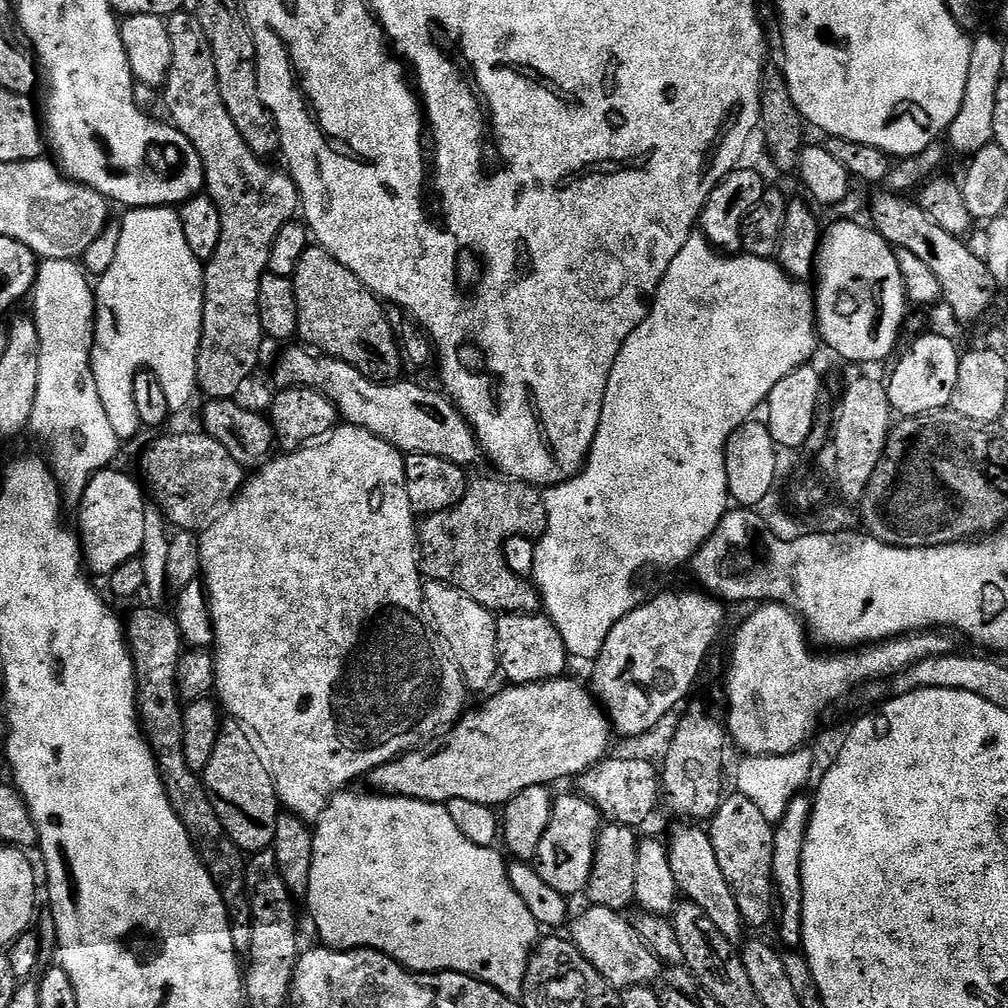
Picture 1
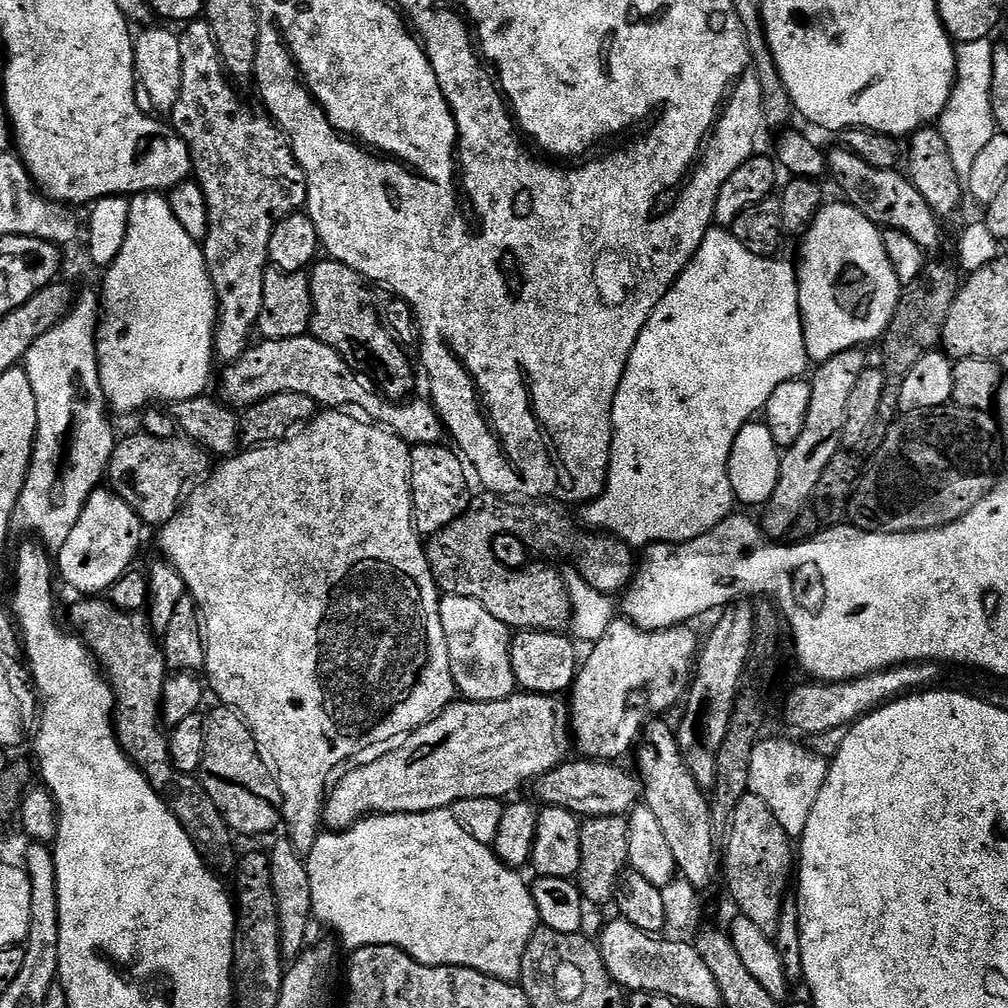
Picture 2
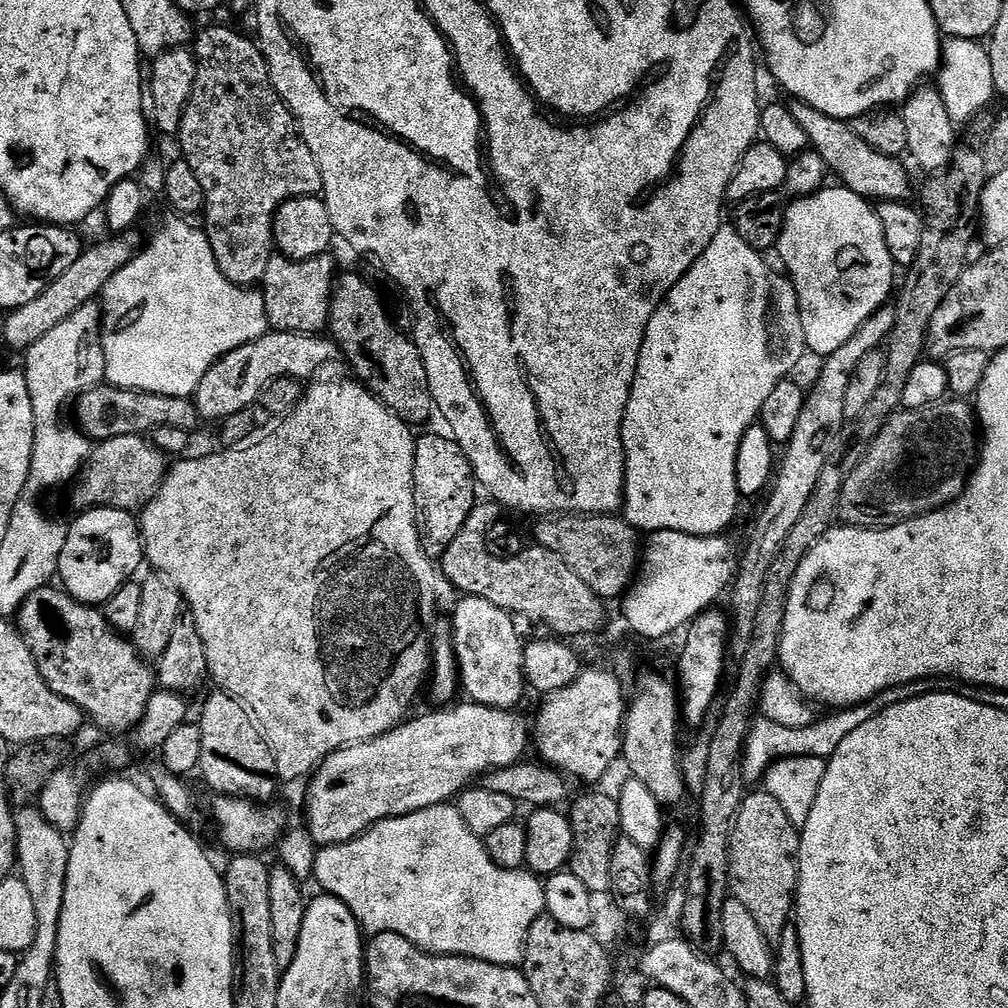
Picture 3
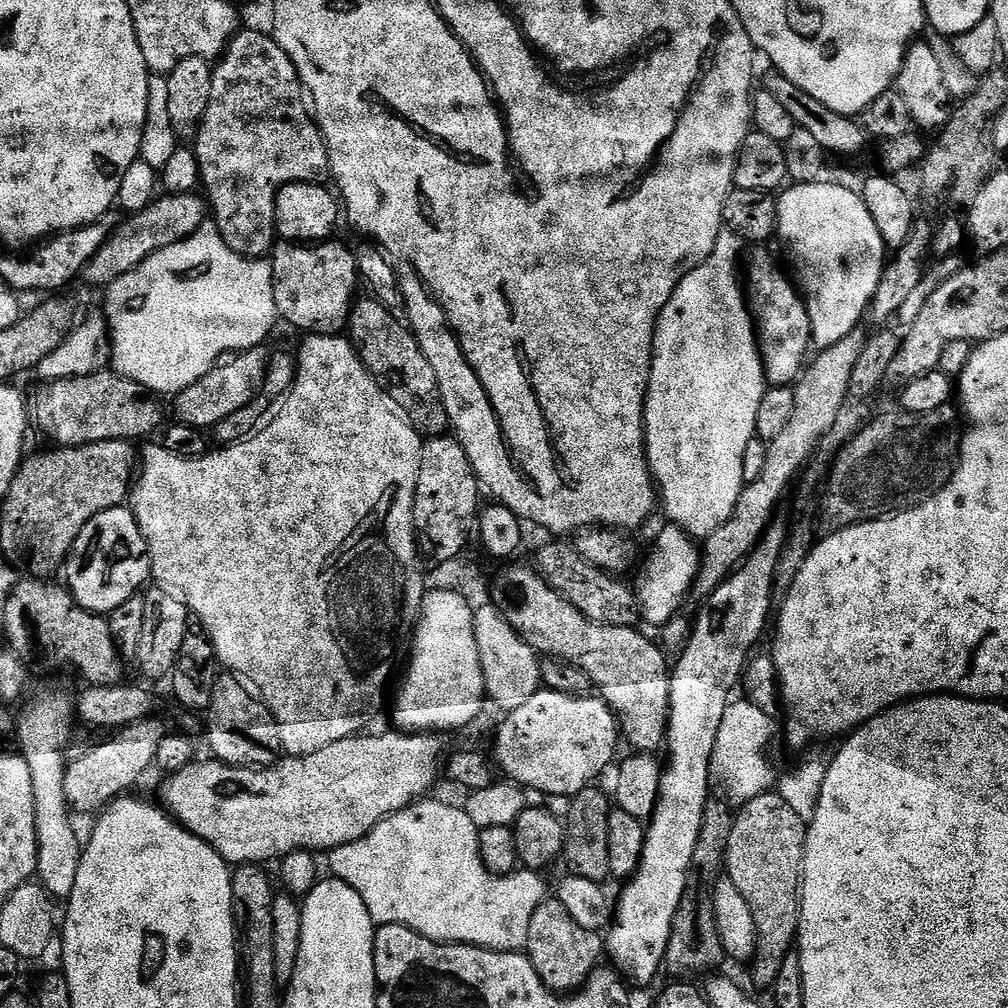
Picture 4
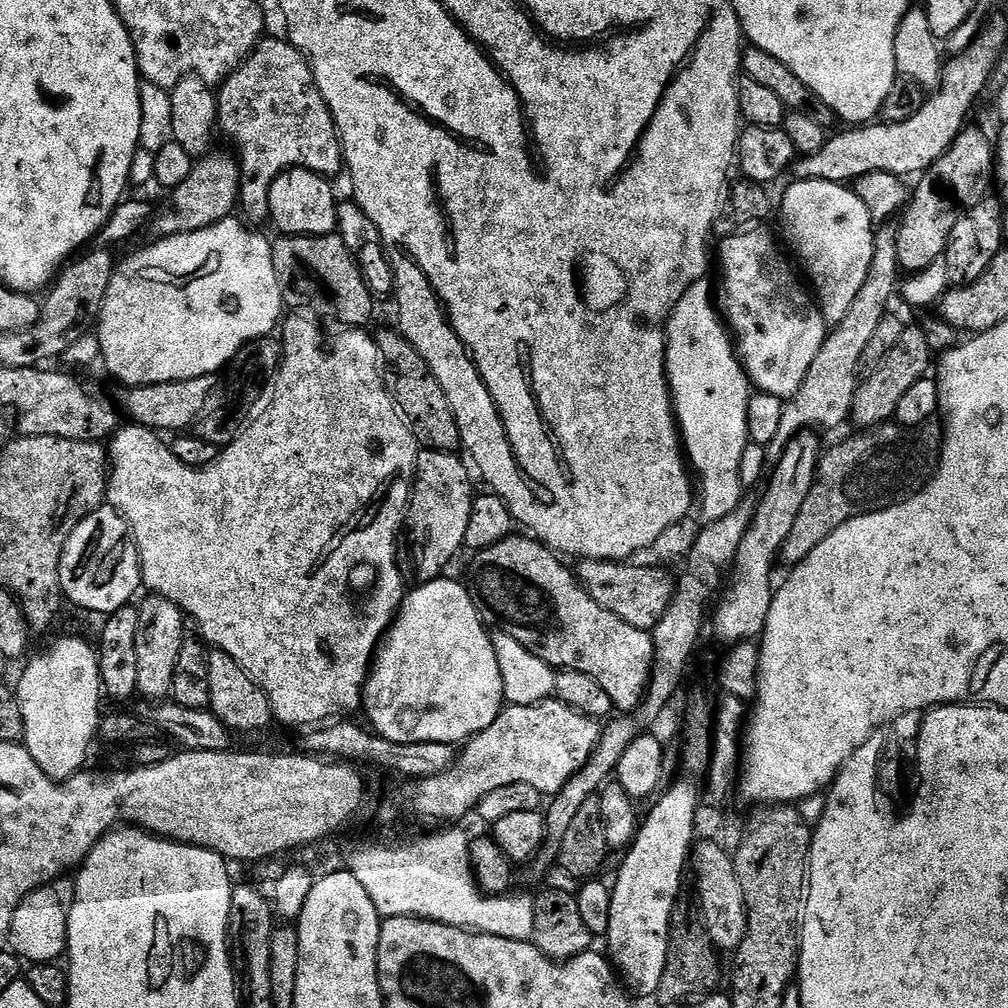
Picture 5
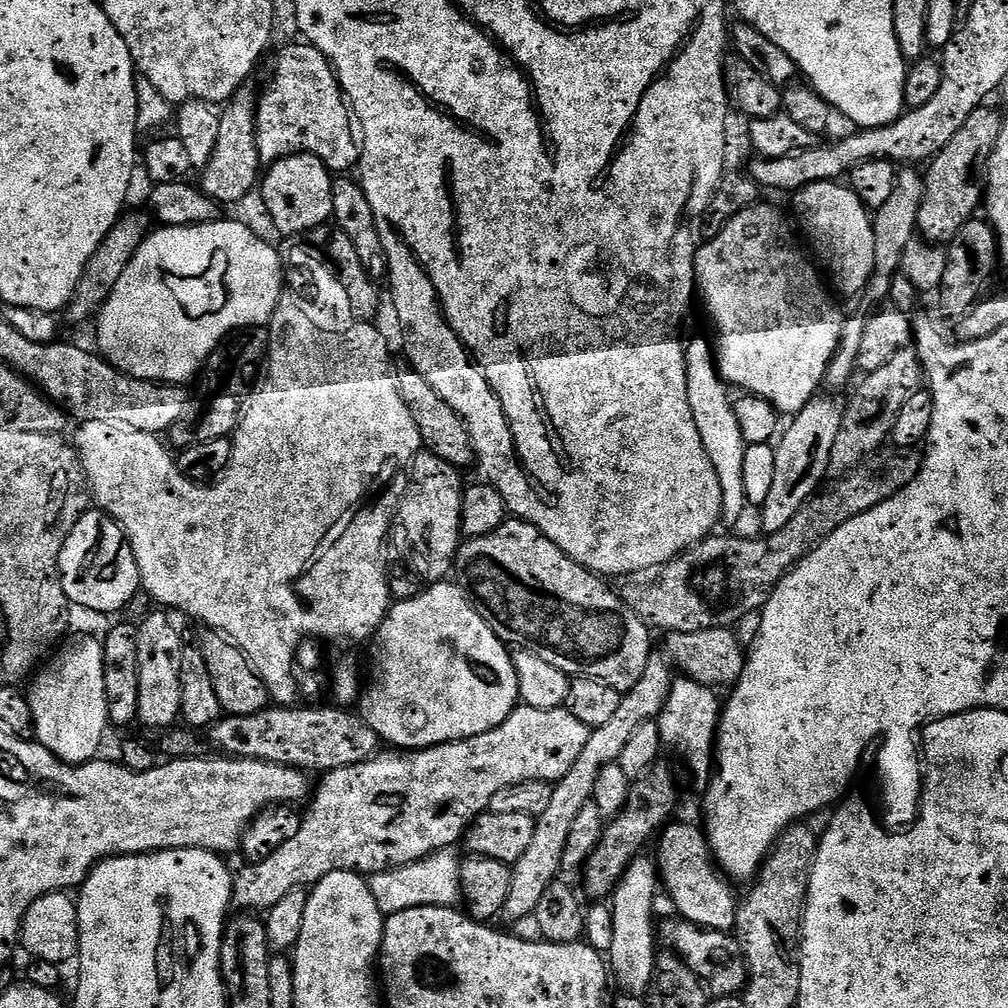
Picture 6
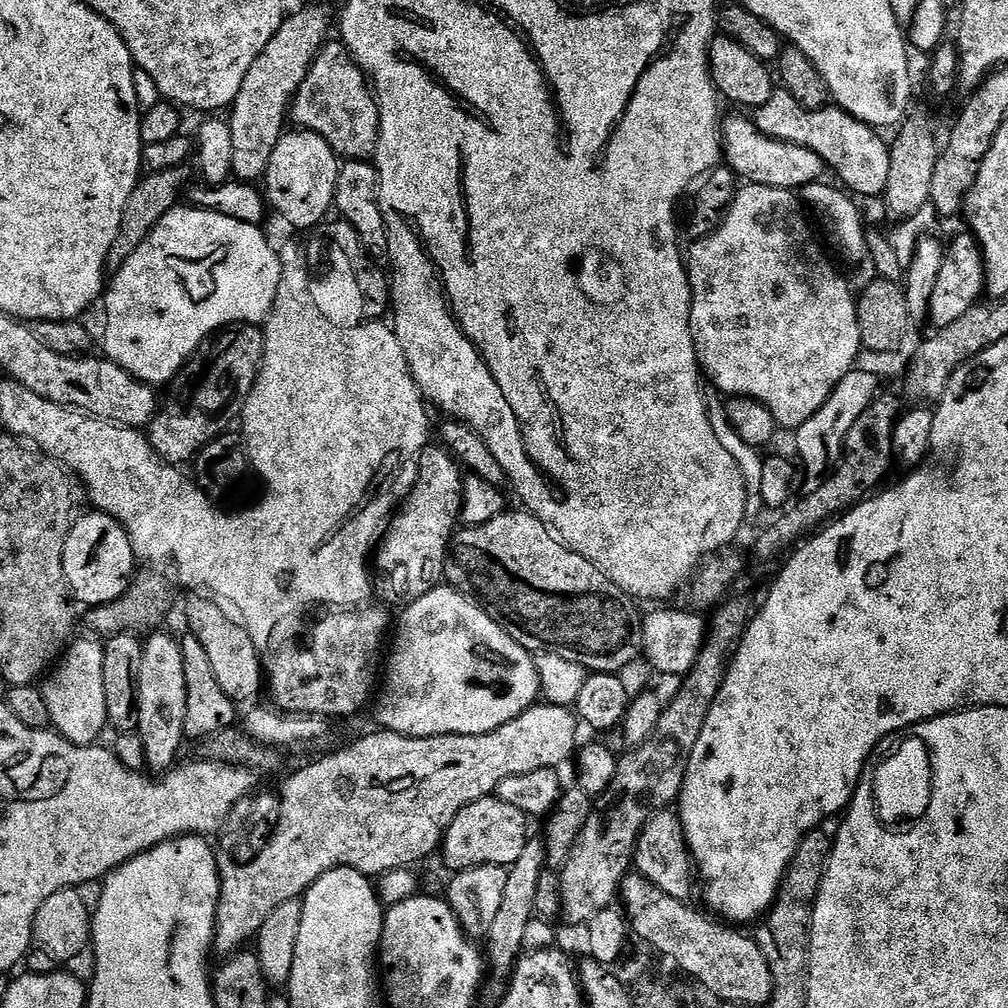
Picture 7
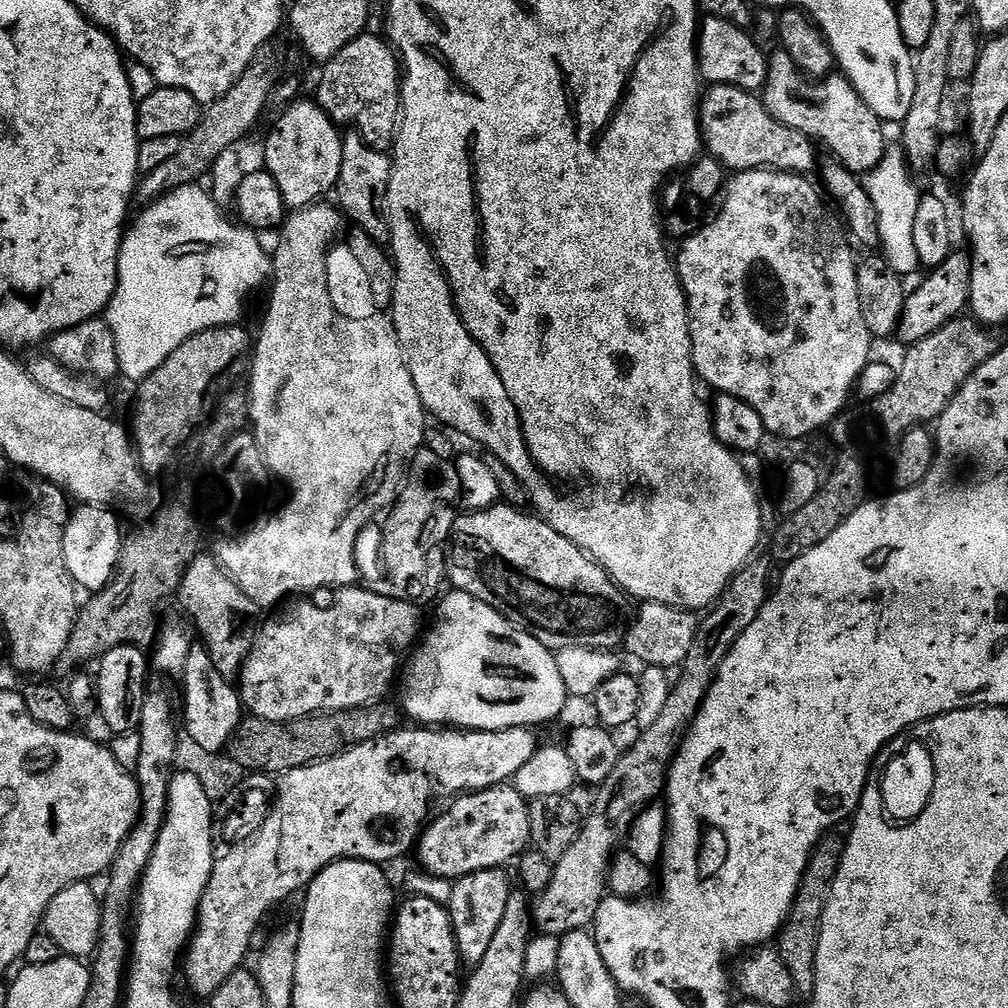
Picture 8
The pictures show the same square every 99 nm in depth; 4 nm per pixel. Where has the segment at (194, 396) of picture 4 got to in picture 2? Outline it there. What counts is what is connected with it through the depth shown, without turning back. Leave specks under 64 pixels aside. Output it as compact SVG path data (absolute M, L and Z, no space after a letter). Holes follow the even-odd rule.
M309 334L285 340L261 339L259 343L248 347L233 364L223 369L224 373L220 376L219 395L223 403L233 409L253 408L258 402L274 394L306 394L311 400L315 400L317 405L328 410L355 410L361 417L388 429L410 446L439 444L445 439L444 421L436 412L435 404L427 399L416 400L417 398L407 402L389 400L375 387L365 383L337 354L335 348L326 346L315 336Z

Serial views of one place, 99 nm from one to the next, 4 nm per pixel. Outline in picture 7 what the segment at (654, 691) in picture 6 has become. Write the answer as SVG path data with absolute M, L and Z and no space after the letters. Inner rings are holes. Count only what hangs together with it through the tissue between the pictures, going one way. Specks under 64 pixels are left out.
M529 838L522 855L514 863L507 865L508 877L502 903L486 938L486 968L491 979L493 976L501 982L507 981L511 977L512 969L516 967L516 961L522 955L522 937L526 934L526 926L530 926L530 922L536 916L534 898L538 891L538 878L542 878L547 863L543 839Z

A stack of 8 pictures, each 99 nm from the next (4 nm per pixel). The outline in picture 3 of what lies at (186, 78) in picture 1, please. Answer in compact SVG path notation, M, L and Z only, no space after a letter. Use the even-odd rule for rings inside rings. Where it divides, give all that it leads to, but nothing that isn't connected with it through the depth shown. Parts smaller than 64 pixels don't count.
M204 28L195 33L194 55L196 77L190 102L184 111L178 143L182 159L198 177L202 194L206 194L202 228L208 234L210 250L218 262L218 270L230 282L256 286L263 281L266 266L274 254L272 223L281 204L303 196L323 193L322 174L314 154L304 145L296 127L296 119L274 90L268 63L259 43L232 28Z

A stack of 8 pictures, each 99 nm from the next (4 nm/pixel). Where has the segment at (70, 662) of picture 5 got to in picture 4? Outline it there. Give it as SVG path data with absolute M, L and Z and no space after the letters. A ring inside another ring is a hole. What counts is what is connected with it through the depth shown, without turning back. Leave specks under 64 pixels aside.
M54 696L36 701L17 721L18 750L30 770L34 790L36 878L49 897L56 900L72 895L82 854L82 842L76 836L65 798L64 750L69 742L69 726L70 706Z

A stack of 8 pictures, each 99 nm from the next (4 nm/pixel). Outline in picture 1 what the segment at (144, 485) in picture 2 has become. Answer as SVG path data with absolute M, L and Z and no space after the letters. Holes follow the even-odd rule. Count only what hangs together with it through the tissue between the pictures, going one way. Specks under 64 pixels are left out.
M200 430L193 436L164 436L154 441L140 460L140 472L144 475L146 488L148 483L150 496L152 491L155 506L169 525L180 530L199 529L200 519L227 492L238 492L246 479L245 469L226 454L219 442L214 442L214 438L205 436Z

